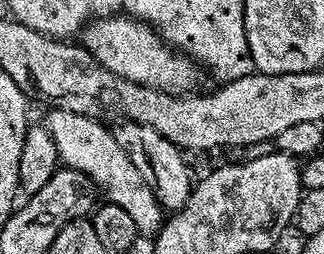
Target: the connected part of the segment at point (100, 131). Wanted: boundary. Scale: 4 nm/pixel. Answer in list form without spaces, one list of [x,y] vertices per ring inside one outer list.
[[[57,109],[51,110],[50,112],[52,112],[52,113],[51,113],[48,121],[46,121],[46,128],[49,131],[50,136],[53,139],[53,141],[57,147],[59,162],[65,168],[79,172],[82,175],[84,175],[85,178],[88,178],[89,180],[91,180],[91,182],[92,182],[92,184],[94,184],[95,188],[101,194],[102,194],[102,192],[104,193],[104,195],[105,195],[104,199],[109,204],[121,207],[121,209],[126,211],[126,213],[128,215],[130,215],[130,219],[134,220],[135,226],[138,227],[141,236],[151,236],[151,237],[157,236],[159,234],[160,230],[164,227],[164,225],[166,223],[166,215],[165,215],[164,209],[163,209],[161,203],[159,202],[159,200],[154,195],[153,191],[151,191],[149,185],[146,183],[146,181],[144,181],[144,178],[142,178],[142,174],[139,173],[139,171],[136,169],[136,167],[134,167],[134,163],[132,163],[131,159],[129,159],[126,151],[124,151],[124,149],[122,149],[122,147],[120,147],[120,145],[115,137],[115,134],[110,129],[108,131],[104,127],[106,125],[97,119],[88,118],[86,116],[78,116],[77,114],[74,114],[72,112],[64,112],[64,111],[59,111]]]

